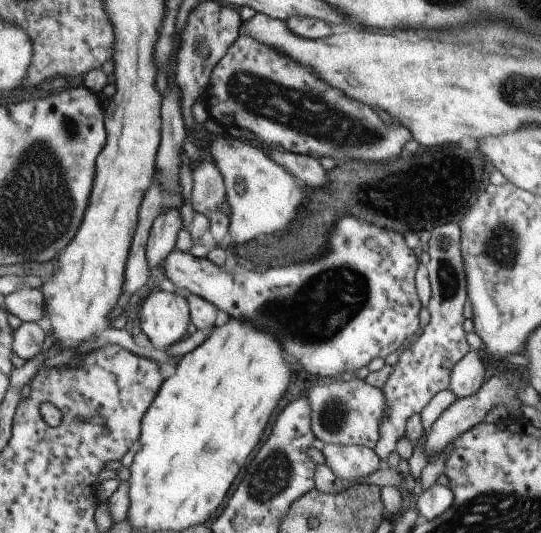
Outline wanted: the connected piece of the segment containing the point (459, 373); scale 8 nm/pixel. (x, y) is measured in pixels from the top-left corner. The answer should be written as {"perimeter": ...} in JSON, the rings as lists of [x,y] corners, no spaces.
{"perimeter":[[[471,348],[451,371],[448,389],[458,399],[475,394],[484,383],[487,363],[485,363],[483,357],[480,350]]]}

